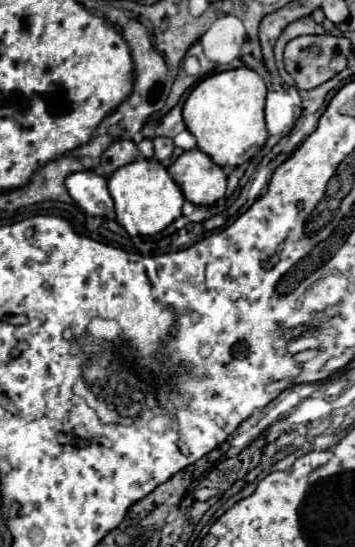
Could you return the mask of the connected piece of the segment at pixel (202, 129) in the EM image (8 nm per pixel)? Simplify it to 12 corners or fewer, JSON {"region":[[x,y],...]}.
{"region":[[251,68],[203,78],[183,122],[217,166],[269,138],[267,88]]}

